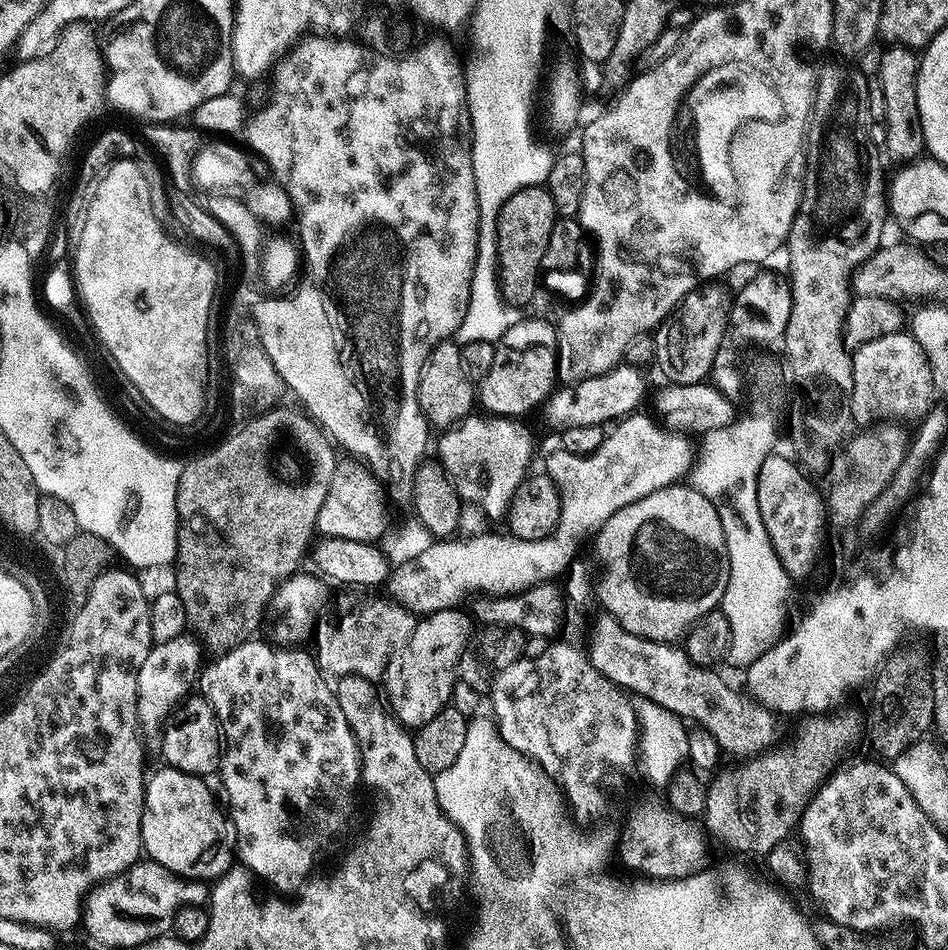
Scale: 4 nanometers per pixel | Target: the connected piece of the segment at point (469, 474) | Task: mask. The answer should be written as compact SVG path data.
M492 414L476 415L465 416L459 424L447 429L441 435L444 437L440 440L438 459L457 485L468 484L469 490L479 496L486 515L503 517L508 511L509 502L514 498L514 490L518 490L524 477L529 475L528 463L532 460L532 440L516 425L519 423L515 419L497 418Z

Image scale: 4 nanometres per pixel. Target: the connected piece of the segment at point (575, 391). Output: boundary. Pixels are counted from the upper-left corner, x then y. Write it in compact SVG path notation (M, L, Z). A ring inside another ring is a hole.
M621 362L606 374L577 379L569 388L557 387L542 405L545 422L562 433L570 426L608 426L619 421L633 413L644 398L644 376L640 372L639 367Z

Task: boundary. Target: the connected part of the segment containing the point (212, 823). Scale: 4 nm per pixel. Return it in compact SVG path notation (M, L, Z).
M163 766L149 775L142 814L143 851L147 859L166 866L176 876L212 882L233 867L237 859L236 827L229 813L208 789L209 781L180 768Z

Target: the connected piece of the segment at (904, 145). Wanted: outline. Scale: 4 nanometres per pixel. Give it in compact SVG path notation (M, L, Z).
M888 46L880 56L880 65L874 68L874 75L878 82L882 82L882 95L886 98L886 142L883 151L897 156L900 162L911 162L925 151L924 135L918 114L918 90L916 79L920 69L917 53L911 48Z

